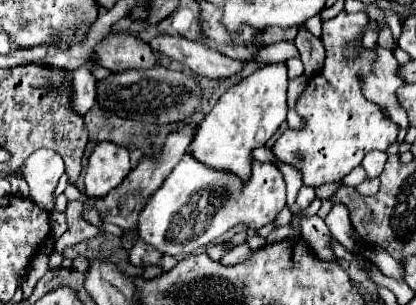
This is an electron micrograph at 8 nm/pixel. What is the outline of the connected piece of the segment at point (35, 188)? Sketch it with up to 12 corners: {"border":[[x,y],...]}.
{"border":[[53,149],[35,151],[21,173],[31,199],[53,211],[55,191],[65,173]]}

